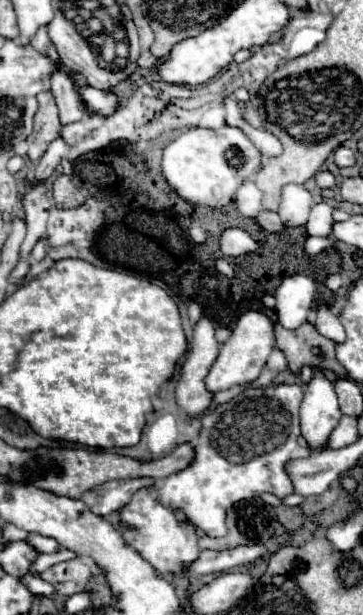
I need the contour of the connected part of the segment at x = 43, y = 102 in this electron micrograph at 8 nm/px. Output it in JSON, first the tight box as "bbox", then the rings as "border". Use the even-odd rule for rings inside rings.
{"bbox":[27,92,61,162],"border":[[[51,92],[39,93],[37,100],[39,100],[39,110],[35,114],[33,132],[27,138],[27,144],[29,144],[27,156],[29,156],[31,162],[37,162],[43,156],[43,152],[47,150],[47,146],[61,132],[61,124],[59,124],[59,118],[57,118],[57,106],[55,106]]]}

